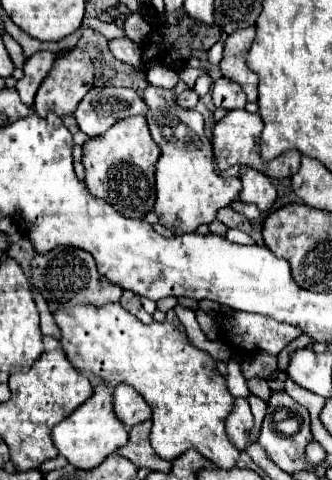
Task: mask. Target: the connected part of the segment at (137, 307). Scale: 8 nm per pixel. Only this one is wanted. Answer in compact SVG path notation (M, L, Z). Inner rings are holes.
M124 290L124 294L122 294L122 298L120 298L120 304L128 310L128 312L132 312L132 314L136 314L136 318L140 318L142 322L146 322L146 324L150 324L152 322L152 316L142 308L142 304L140 304L140 298L134 294L134 292L130 292L130 290Z

